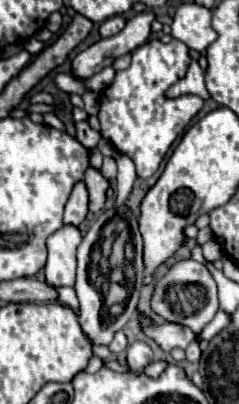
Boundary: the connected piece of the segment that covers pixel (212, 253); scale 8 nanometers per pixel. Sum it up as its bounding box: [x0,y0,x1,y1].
[203,238,223,262]

